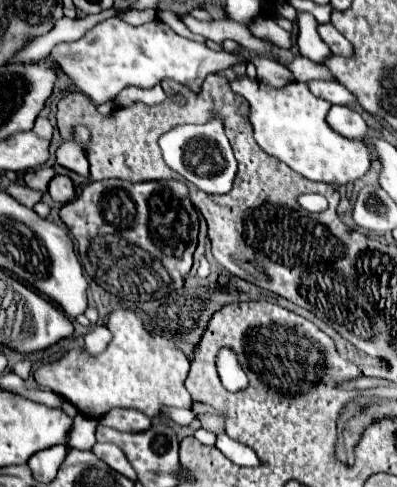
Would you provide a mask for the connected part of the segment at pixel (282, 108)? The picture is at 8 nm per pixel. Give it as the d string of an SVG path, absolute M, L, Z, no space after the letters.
M240 78L232 80L230 86L236 94L250 102L250 120L258 146L270 156L288 164L298 174L328 184L350 184L368 172L370 148L358 140L338 136L324 120L330 110L330 102L316 98L304 82L292 82L280 90L274 90L258 80Z

